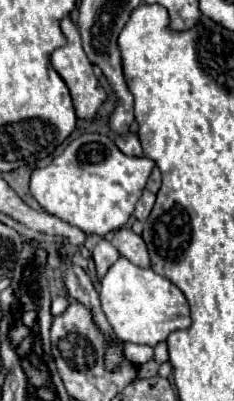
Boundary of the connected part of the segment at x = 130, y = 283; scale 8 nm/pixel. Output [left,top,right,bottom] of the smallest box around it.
[101,258,191,346]

